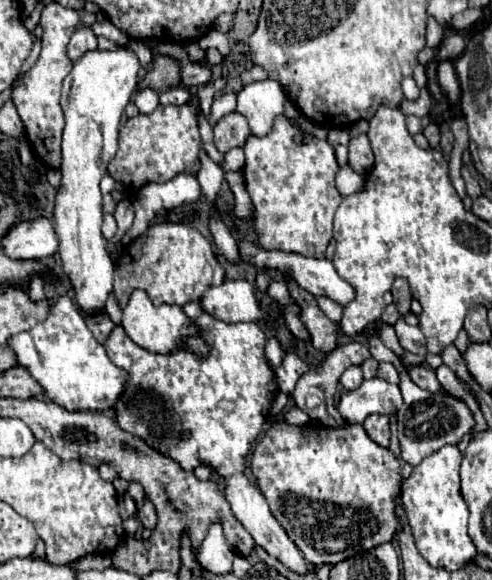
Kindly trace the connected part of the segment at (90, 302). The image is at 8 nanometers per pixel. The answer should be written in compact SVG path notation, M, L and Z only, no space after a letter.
M118 46L116 50L92 50L86 52L80 60L74 62L72 72L64 78L62 84L62 110L66 116L66 126L64 126L64 136L62 136L62 186L58 188L56 194L56 234L60 240L58 252L62 260L62 268L66 276L72 282L74 290L74 304L78 306L80 312L88 316L98 316L106 308L106 300L112 292L112 272L114 272L114 262L106 252L106 238L100 232L102 226L102 194L100 194L100 178L106 174L108 162L114 158L116 148L118 148L118 128L120 128L120 118L130 102L134 90L138 88L138 72L140 72L140 62L134 52L130 52L124 46Z

